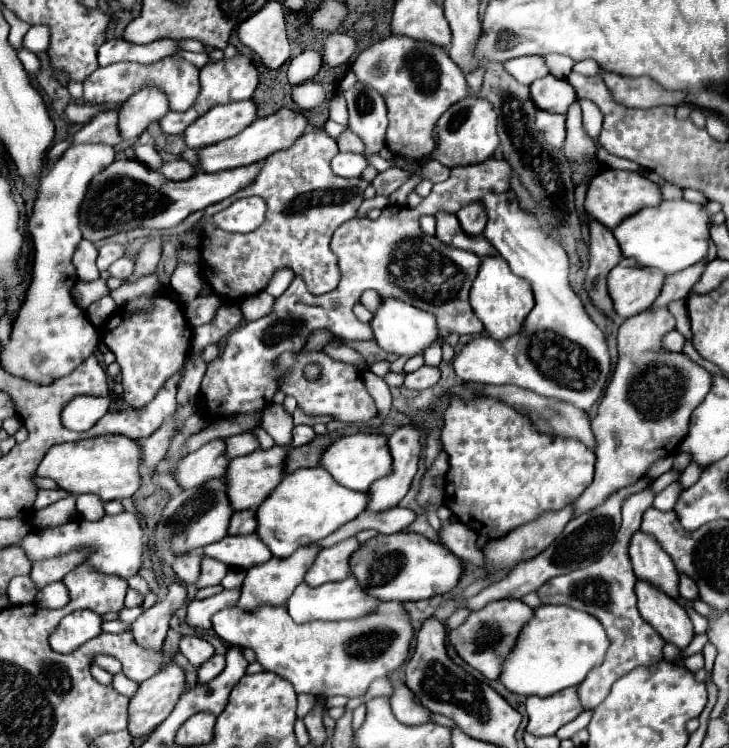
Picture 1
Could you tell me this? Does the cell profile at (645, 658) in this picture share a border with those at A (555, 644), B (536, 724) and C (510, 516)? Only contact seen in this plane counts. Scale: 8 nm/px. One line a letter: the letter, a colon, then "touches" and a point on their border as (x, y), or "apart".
A: touches (598, 622)
B: touches (578, 699)
C: apart

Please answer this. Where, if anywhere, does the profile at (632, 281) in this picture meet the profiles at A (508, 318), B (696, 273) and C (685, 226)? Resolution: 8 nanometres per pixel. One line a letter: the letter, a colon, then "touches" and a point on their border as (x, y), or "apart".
A: apart
B: touches (660, 291)
C: touches (644, 267)

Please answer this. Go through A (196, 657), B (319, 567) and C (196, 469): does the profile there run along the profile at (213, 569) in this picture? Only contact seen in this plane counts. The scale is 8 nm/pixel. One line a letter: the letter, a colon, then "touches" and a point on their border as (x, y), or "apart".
A: apart
B: apart
C: apart

